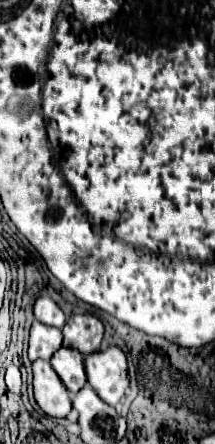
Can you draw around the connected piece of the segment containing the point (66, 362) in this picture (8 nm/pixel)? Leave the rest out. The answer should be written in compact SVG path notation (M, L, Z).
M60 347L52 359L50 359L54 371L58 373L58 377L62 379L62 383L66 385L66 389L74 395L78 393L84 383L86 383L86 371L84 371L84 357L80 351L76 349L68 349L68 347Z

